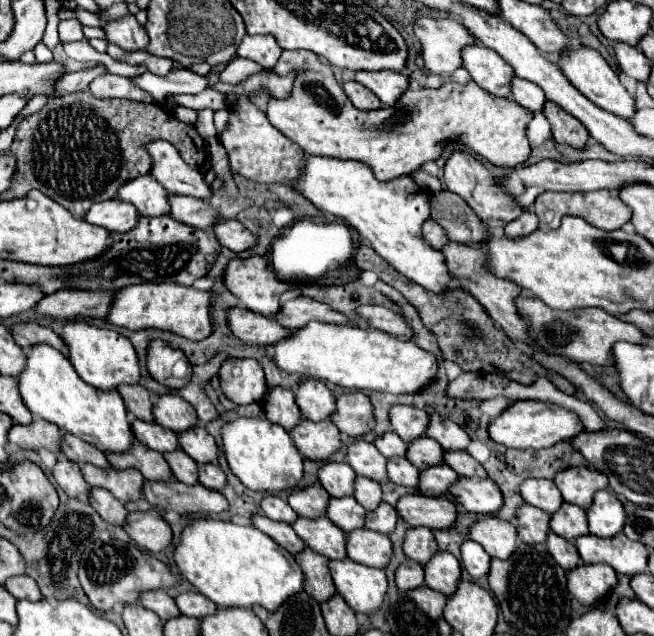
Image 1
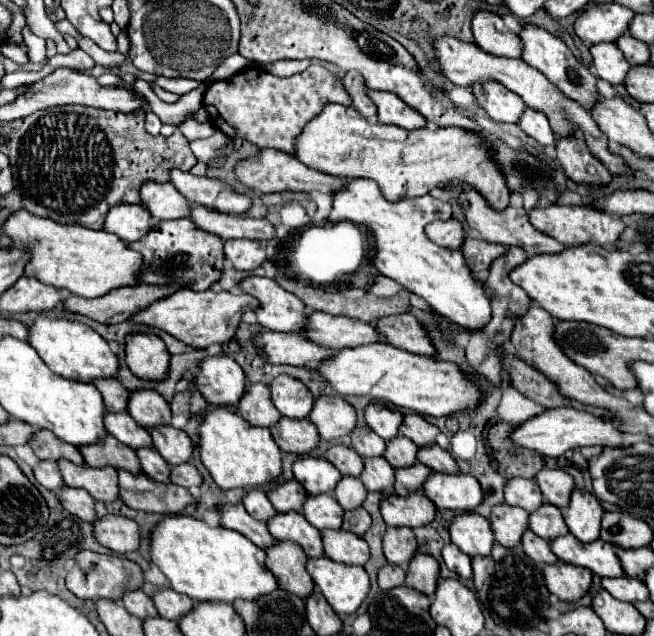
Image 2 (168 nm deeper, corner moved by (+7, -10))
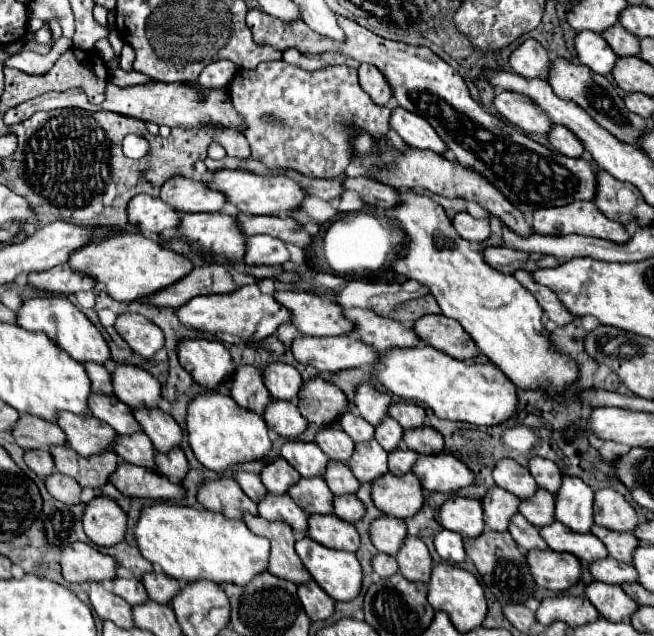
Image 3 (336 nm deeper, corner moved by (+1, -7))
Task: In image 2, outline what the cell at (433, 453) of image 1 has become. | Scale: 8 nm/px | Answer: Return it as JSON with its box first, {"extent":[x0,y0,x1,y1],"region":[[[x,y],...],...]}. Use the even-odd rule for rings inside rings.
{"extent":[383,436,417,468],"region":[[[397,436],[387,440],[387,448],[383,458],[393,466],[393,468],[405,468],[417,460],[417,446],[409,442],[405,436]]]}

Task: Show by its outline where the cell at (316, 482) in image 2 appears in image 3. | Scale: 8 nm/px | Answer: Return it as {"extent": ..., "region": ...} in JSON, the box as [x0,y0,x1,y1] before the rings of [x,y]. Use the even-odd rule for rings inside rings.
{"extent":[281,441,327,477],"region":[[[287,441],[281,449],[283,459],[287,459],[301,477],[323,477],[327,471],[327,455],[323,455],[317,443],[303,443],[303,441]]]}

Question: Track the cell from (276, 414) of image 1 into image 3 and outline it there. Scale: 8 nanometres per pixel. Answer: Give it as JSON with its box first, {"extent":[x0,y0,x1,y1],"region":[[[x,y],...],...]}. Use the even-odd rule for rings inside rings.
{"extent":[231,365,273,417],"region":[[[243,365],[237,367],[237,371],[231,377],[231,397],[245,409],[255,411],[263,417],[263,411],[273,401],[261,373],[255,367]]]}

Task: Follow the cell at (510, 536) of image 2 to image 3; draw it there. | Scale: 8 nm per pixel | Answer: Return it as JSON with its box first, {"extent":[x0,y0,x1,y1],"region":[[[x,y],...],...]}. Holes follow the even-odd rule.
{"extent":[483,487,519,531],"region":[[[493,487],[483,499],[485,525],[493,531],[507,531],[511,515],[519,513],[519,499],[501,487]]]}

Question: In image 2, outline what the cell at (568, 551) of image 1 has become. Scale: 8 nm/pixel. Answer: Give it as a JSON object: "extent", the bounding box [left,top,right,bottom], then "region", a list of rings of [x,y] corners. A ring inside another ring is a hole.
{"extent":[521,530,557,564],"region":[[[525,530],[525,532],[523,532],[521,546],[523,546],[525,554],[527,554],[533,562],[537,562],[537,564],[553,564],[553,562],[557,562],[557,556],[549,550],[547,540],[539,538],[539,536],[533,534],[531,530]]]}

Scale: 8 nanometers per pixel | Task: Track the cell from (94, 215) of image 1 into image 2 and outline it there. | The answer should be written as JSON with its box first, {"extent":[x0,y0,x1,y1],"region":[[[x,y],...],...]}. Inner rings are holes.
{"extent":[105,204,153,242],"region":[[[117,204],[107,214],[105,230],[117,234],[125,242],[137,242],[153,228],[153,224],[149,210],[133,204]]]}

